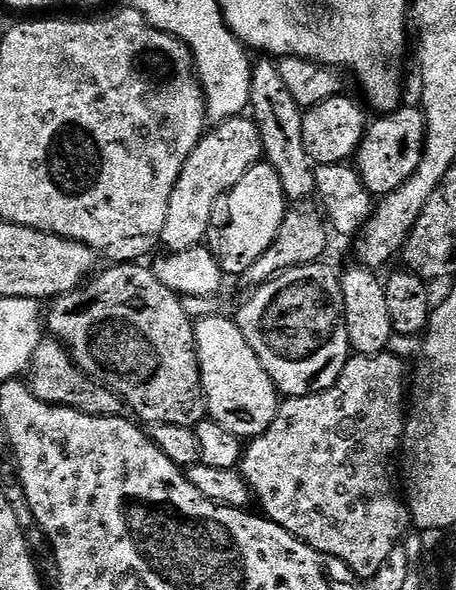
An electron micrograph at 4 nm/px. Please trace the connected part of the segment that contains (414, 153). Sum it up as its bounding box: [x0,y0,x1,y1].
[355,105,425,196]

